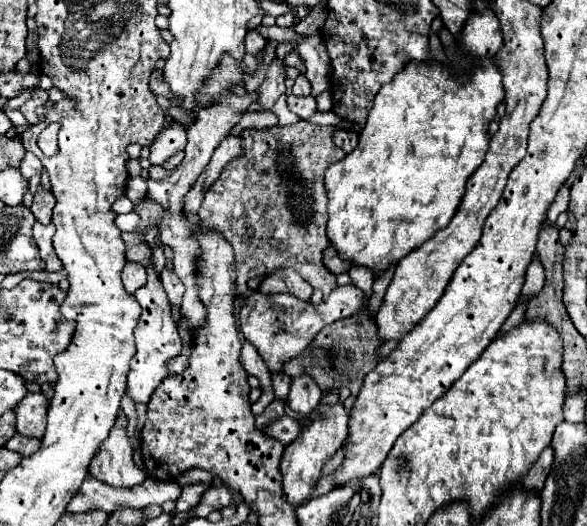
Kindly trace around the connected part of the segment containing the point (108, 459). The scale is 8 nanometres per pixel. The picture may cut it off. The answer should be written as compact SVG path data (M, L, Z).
M119 411L117 423L113 425L109 437L101 443L99 453L93 457L89 465L89 473L95 479L115 489L133 489L147 478L143 469L137 469L133 463L133 447L127 441L125 427L127 417L123 411Z

